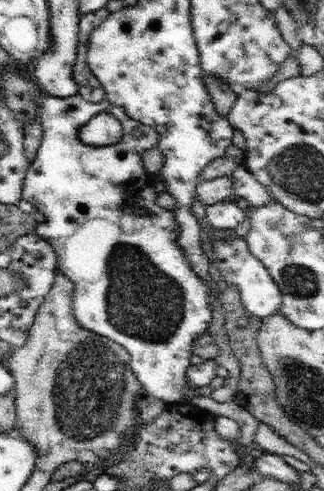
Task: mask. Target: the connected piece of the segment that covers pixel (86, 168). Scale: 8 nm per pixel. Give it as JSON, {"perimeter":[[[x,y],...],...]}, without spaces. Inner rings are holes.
{"perimeter":[[[44,92],[41,95],[41,108],[38,110],[40,113],[40,122],[43,126],[43,137],[40,146],[38,146],[37,154],[34,156],[34,160],[30,162],[24,177],[24,185],[22,185],[23,200],[30,202],[37,210],[42,212],[45,216],[43,222],[36,223],[35,233],[40,238],[46,240],[54,252],[56,252],[57,258],[57,270],[62,272],[62,275],[68,277],[72,283],[74,283],[74,293],[72,293],[72,309],[74,316],[78,321],[78,324],[82,325],[82,328],[86,330],[96,332],[98,335],[102,335],[106,339],[113,340],[118,344],[121,344],[131,356],[130,366],[134,375],[140,381],[142,388],[150,396],[154,396],[163,400],[165,403],[186,403],[190,400],[186,395],[186,386],[188,386],[188,377],[186,377],[186,370],[191,365],[191,358],[193,355],[192,348],[194,348],[194,340],[198,336],[202,336],[204,332],[210,328],[210,322],[212,322],[212,310],[209,304],[208,297],[208,285],[204,283],[204,279],[198,276],[198,273],[192,268],[190,259],[186,257],[184,249],[180,247],[178,238],[180,238],[180,223],[176,221],[176,215],[174,211],[164,209],[162,206],[156,204],[156,198],[158,198],[161,185],[157,182],[157,178],[151,177],[144,167],[143,153],[150,148],[156,148],[158,146],[158,134],[152,129],[152,127],[140,124],[137,120],[132,120],[126,111],[118,106],[113,106],[107,99],[94,104],[85,100],[80,94],[75,96],[68,96],[66,98],[57,98],[56,96],[46,95]],[[106,111],[114,115],[122,125],[124,134],[122,134],[122,140],[112,144],[110,146],[92,146],[84,144],[78,137],[78,132],[81,126],[84,126],[92,117],[96,114]],[[132,128],[139,128],[142,131],[140,136],[134,136],[131,134]]]}

